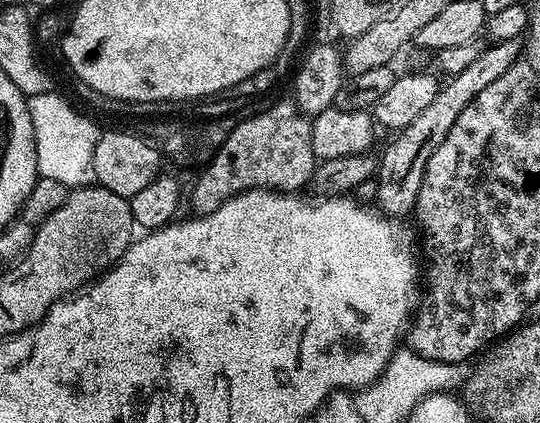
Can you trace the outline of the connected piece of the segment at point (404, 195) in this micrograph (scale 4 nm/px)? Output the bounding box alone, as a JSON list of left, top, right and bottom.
[374,39,521,221]

